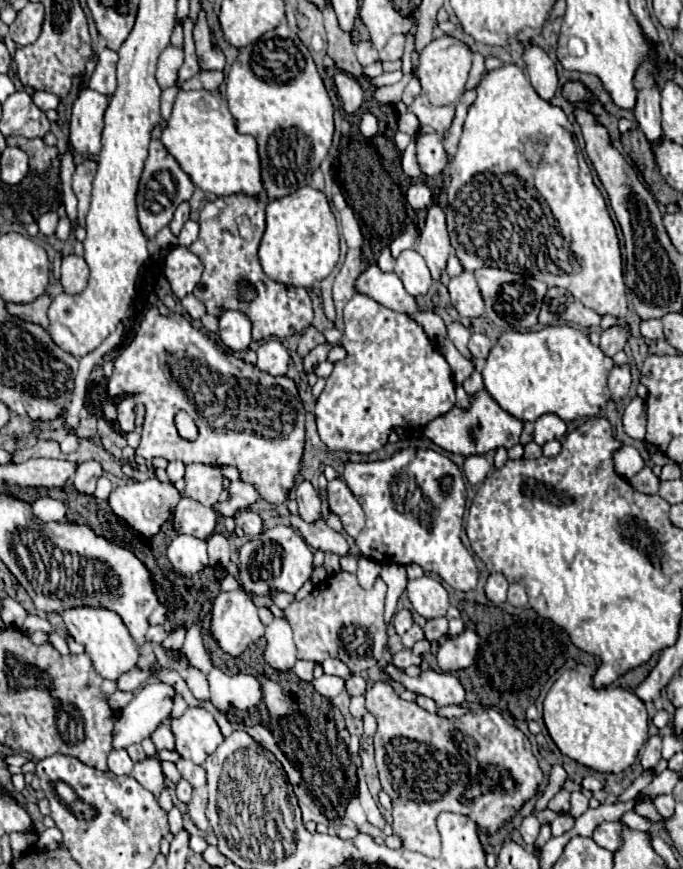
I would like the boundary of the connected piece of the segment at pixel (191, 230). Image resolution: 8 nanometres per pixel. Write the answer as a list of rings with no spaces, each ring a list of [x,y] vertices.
[[[186,221],[184,227],[182,227],[182,231],[180,231],[180,235],[178,235],[180,245],[188,247],[190,243],[196,241],[196,237],[198,237],[198,223],[196,221]]]

